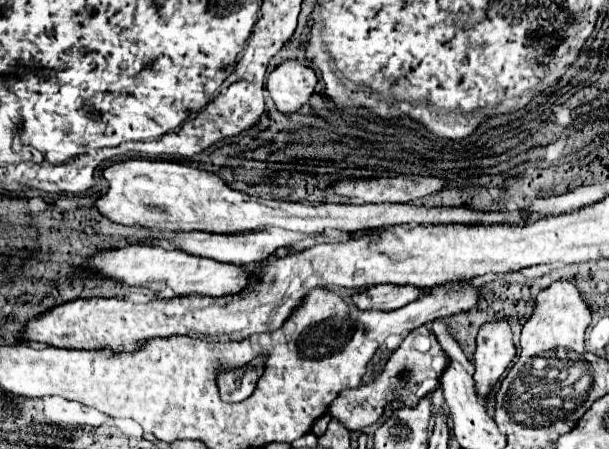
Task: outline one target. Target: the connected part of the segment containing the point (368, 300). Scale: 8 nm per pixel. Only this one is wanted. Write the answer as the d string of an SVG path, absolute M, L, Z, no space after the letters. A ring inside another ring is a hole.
M374 285L374 287L366 287L358 293L354 293L352 305L358 307L360 311L366 309L378 309L378 311L394 311L404 307L406 303L412 303L414 299L418 299L418 295L422 293L422 289L418 287L400 287L400 285Z

